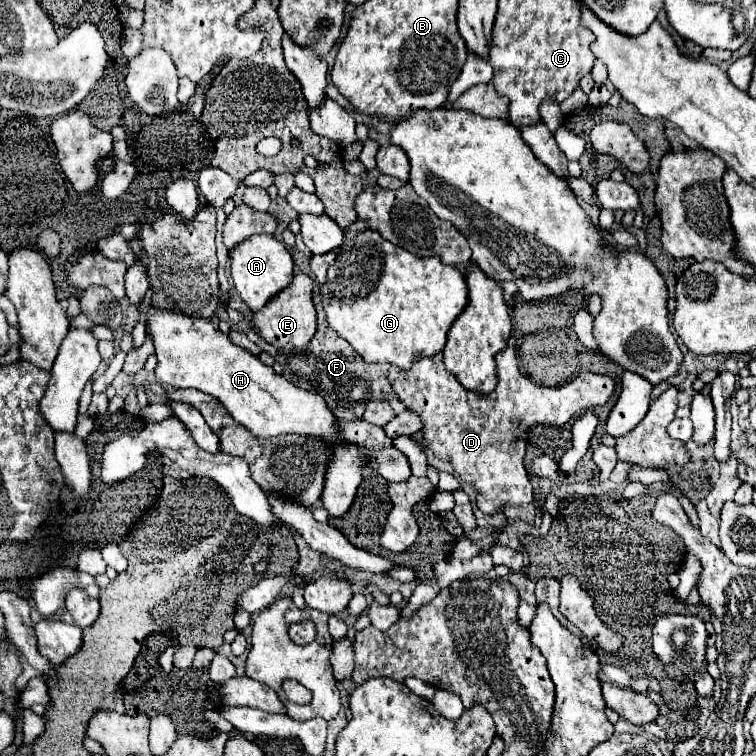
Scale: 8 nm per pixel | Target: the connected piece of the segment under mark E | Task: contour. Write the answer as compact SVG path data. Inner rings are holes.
M306 273L294 275L292 283L280 291L260 313L254 313L256 331L274 347L304 347L316 333L316 309L312 303L312 279Z

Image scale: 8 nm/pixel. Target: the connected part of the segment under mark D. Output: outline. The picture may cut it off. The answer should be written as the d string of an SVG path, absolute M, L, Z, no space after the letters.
M504 349L496 355L498 363L498 387L490 395L478 395L466 391L444 367L442 353L432 357L422 357L420 361L412 363L410 369L392 367L388 373L388 379L396 391L396 395L402 399L402 403L418 413L424 421L424 443L428 449L434 451L436 459L450 457L454 469L460 473L462 483L474 485L478 489L478 509L480 511L500 511L506 505L528 505L532 502L532 483L528 479L526 467L524 467L524 447L526 447L526 433L528 427L534 423L552 423L552 425L564 425L574 415L584 413L592 407L604 405L610 395L614 393L614 379L608 375L596 375L590 371L578 373L572 381L566 381L564 385L536 385L532 377L524 377L516 349Z

